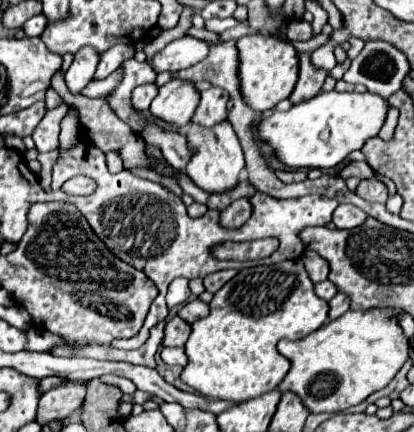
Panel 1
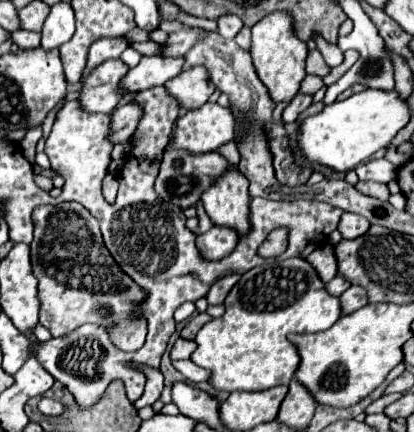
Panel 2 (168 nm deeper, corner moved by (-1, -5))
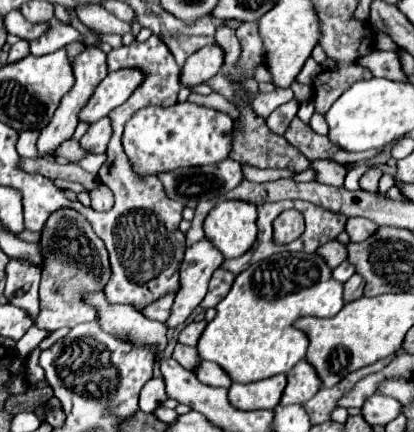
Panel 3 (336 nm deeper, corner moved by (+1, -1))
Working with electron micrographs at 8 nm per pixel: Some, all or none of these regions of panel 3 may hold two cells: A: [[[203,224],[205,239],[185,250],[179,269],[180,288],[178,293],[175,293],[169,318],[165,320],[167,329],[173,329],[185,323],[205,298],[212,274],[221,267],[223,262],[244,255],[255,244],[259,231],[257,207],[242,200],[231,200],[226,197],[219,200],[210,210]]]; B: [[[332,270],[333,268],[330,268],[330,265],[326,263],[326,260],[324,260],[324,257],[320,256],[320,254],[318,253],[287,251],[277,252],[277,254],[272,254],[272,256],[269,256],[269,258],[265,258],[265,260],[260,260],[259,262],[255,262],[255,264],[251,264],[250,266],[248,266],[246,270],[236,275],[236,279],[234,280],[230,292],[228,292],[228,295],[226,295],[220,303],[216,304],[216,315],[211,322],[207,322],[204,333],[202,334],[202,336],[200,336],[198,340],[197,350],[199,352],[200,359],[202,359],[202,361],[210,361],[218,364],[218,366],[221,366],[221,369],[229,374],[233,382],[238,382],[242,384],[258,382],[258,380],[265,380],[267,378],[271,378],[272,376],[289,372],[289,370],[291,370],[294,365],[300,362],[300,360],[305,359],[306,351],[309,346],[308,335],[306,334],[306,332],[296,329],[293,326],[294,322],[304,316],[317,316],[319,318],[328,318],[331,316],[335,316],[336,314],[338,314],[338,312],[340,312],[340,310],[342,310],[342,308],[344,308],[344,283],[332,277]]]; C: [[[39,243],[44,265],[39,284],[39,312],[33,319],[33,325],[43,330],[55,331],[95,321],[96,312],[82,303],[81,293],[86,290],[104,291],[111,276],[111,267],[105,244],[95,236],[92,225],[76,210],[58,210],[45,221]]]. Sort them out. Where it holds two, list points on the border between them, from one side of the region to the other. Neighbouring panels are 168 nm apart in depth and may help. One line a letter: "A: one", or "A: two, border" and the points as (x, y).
A: two, border (204, 239), (216, 249), (225, 260)
B: one
C: one

